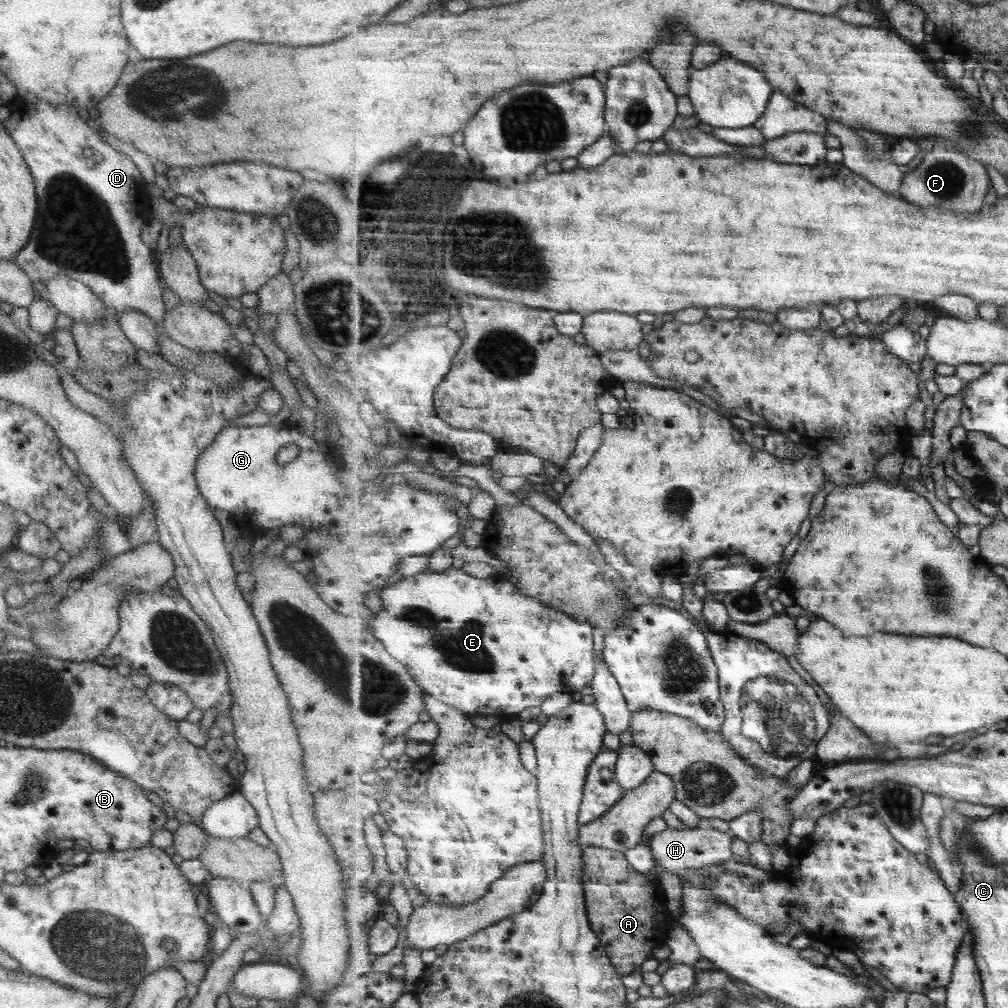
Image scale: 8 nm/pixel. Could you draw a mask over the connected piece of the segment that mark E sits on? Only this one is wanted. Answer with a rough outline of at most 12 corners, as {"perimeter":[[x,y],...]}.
{"perimeter":[[500,575],[382,590],[432,697],[519,715],[593,687],[595,626]]}

